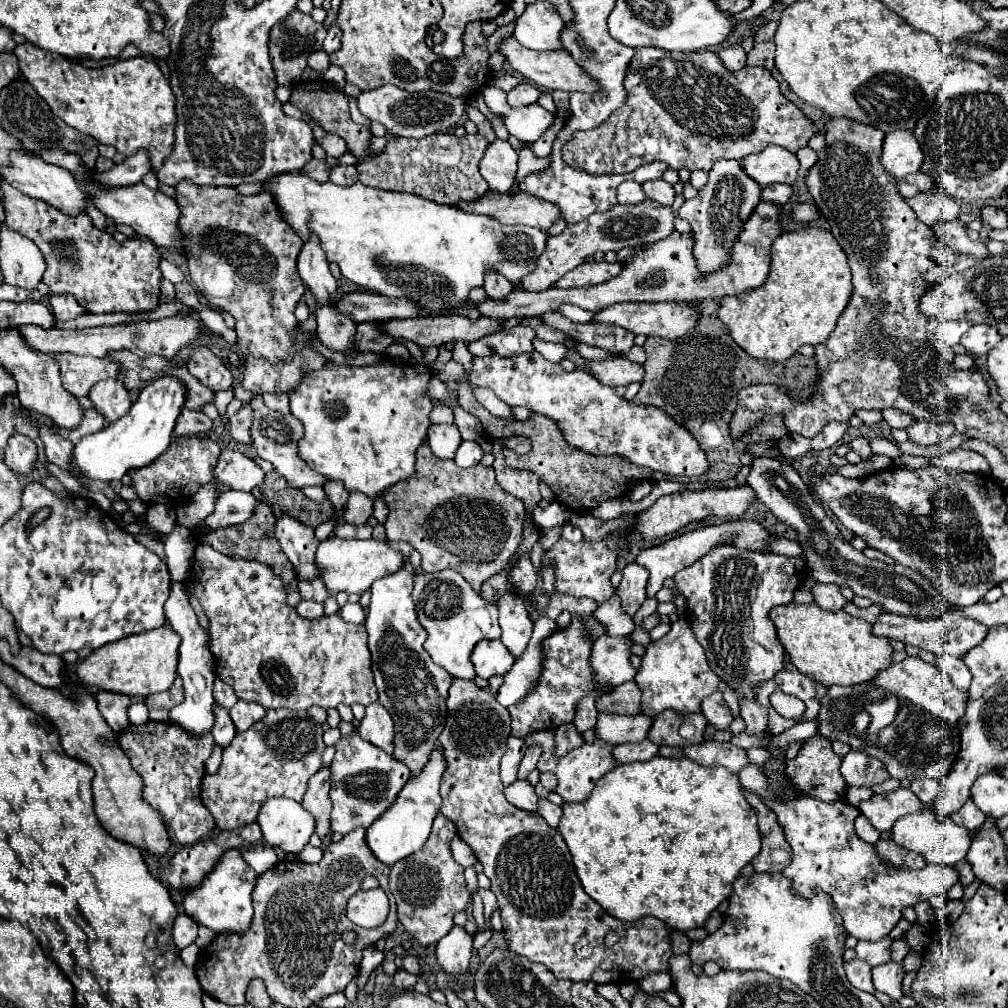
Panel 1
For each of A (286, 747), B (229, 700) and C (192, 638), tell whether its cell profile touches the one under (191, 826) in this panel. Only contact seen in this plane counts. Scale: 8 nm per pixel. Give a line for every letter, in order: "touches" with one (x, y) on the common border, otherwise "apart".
A: touches (205, 805)
B: apart
C: touches (187, 732)

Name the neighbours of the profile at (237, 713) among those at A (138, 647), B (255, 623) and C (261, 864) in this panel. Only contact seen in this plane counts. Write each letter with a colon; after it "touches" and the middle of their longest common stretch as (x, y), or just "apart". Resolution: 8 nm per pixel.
A: apart
B: touches (254, 701)
C: apart

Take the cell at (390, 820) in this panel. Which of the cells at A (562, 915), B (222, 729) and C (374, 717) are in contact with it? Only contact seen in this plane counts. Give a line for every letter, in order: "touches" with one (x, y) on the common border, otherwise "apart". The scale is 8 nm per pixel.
A: touches (441, 777)
B: apart
C: apart

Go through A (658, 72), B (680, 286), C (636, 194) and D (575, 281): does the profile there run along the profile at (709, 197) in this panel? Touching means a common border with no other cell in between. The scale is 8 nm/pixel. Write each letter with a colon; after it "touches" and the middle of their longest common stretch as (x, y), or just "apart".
A: touches (726, 158)
B: touches (730, 249)
C: apart
D: apart

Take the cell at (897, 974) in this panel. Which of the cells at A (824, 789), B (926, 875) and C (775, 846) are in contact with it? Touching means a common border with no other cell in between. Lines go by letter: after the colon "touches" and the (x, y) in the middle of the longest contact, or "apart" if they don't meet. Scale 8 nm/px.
A: apart
B: apart
C: apart

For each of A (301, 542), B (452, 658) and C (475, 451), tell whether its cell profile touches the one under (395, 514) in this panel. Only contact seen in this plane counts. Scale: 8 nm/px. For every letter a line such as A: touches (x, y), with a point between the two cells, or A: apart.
A: apart
B: touches (456, 572)
C: touches (464, 467)

